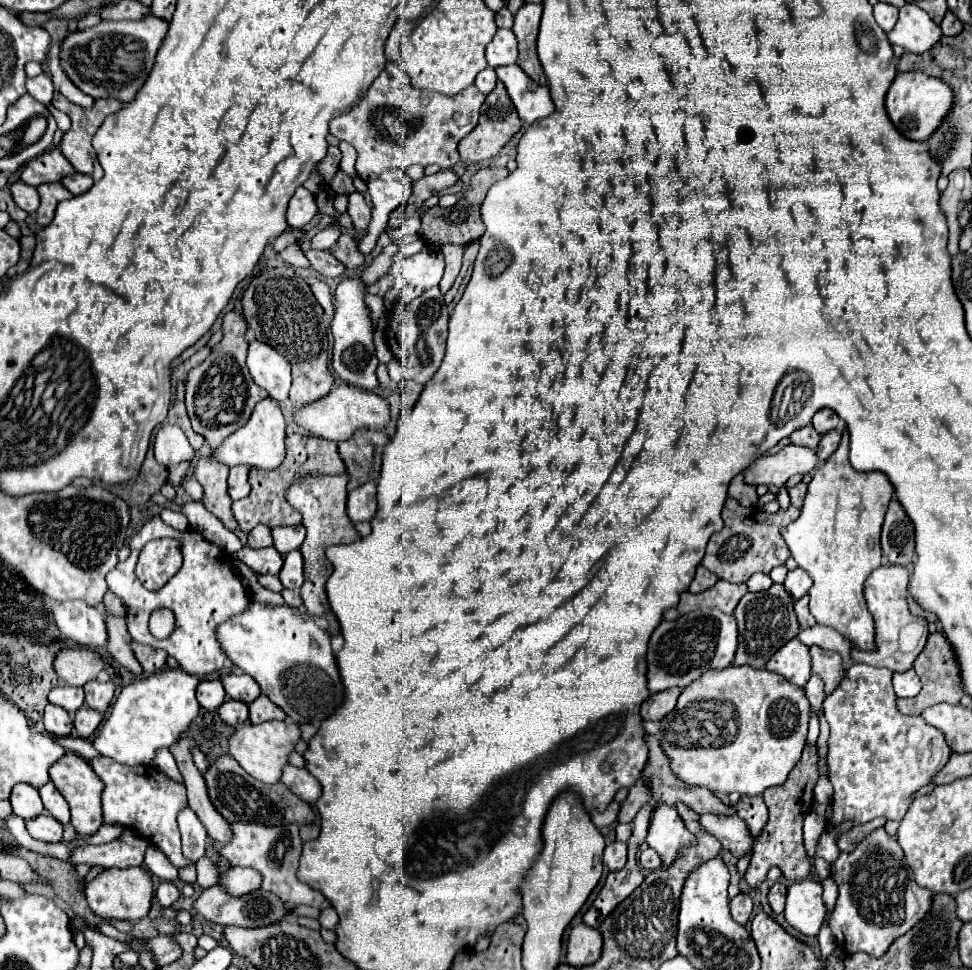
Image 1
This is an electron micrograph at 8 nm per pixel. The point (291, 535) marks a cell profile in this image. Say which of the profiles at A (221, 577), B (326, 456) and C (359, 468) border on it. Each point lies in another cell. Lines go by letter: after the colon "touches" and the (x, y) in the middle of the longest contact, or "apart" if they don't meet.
A: apart
B: touches (287, 525)
C: apart

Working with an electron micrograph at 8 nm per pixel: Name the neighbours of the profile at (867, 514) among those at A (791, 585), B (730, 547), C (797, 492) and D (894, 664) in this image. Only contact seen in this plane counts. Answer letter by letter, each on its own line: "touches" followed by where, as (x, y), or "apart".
A: touches (809, 577)
B: touches (783, 538)
C: touches (804, 497)
D: touches (869, 612)

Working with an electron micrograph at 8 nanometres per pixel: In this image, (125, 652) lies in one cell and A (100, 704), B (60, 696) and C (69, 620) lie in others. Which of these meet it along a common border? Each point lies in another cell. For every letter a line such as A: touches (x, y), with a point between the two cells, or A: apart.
A: apart
B: apart
C: touches (106, 629)

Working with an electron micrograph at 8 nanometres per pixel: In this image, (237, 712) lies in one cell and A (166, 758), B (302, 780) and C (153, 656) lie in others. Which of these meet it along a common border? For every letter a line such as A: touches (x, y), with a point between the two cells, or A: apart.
A: apart
B: apart
C: apart

